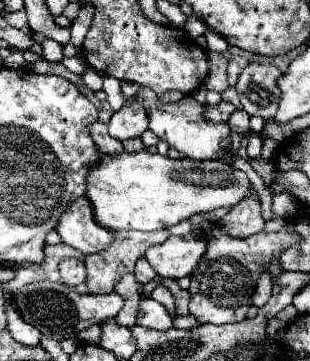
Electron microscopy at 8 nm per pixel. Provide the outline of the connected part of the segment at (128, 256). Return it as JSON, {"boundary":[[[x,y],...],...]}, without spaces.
{"boundary":[[[117,231],[115,241],[105,249],[105,253],[95,253],[85,257],[87,265],[87,289],[91,295],[107,295],[115,291],[115,285],[121,281],[125,273],[131,273],[135,269],[137,257],[141,257],[151,245],[161,243],[169,237],[169,231],[157,231],[157,233],[141,233],[141,231]]]}

